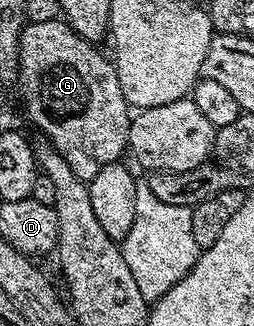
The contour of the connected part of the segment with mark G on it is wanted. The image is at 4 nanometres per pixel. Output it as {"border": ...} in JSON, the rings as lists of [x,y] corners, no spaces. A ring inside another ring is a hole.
{"border":[[[65,19],[27,23],[20,34],[20,62],[16,89],[22,95],[26,116],[39,128],[41,135],[56,146],[56,150],[76,170],[80,179],[89,182],[104,170],[104,166],[119,163],[130,142],[132,108],[127,104],[117,82],[117,70],[109,59],[97,52],[91,41],[72,30]]]}

